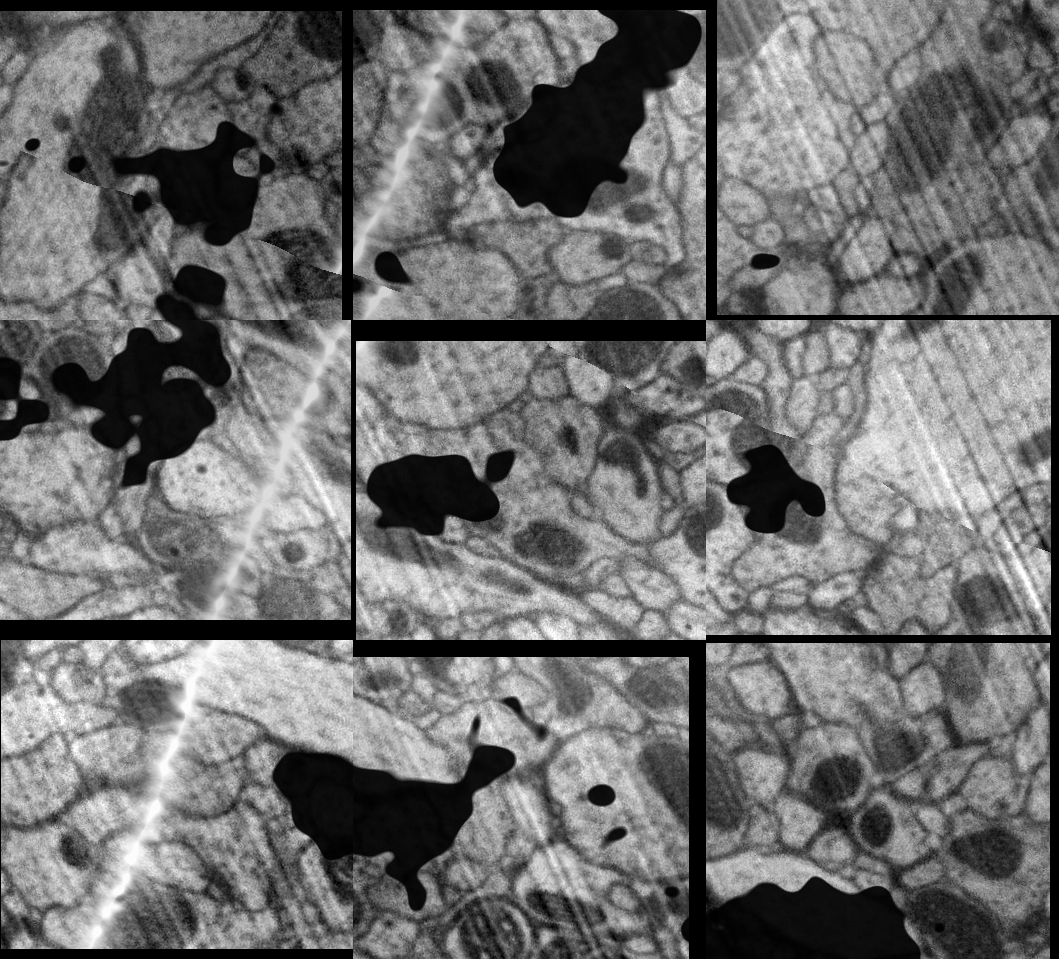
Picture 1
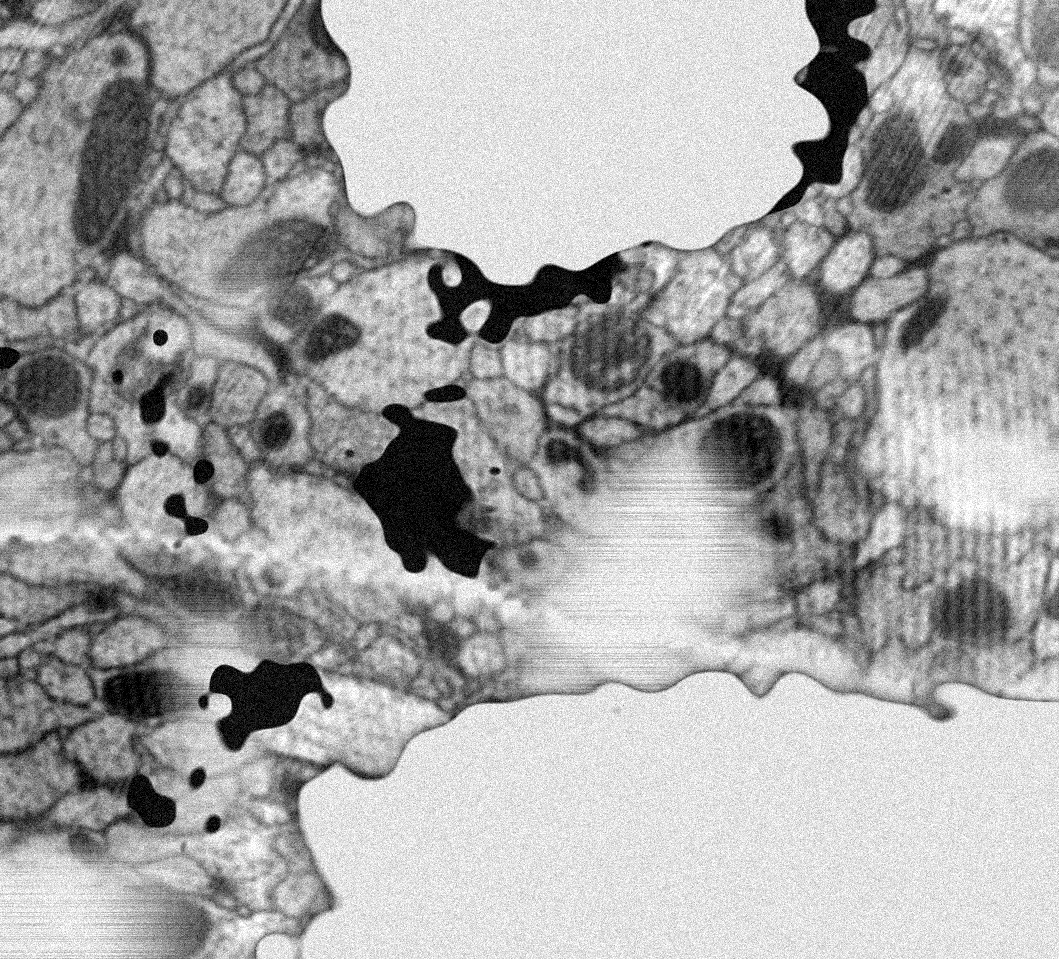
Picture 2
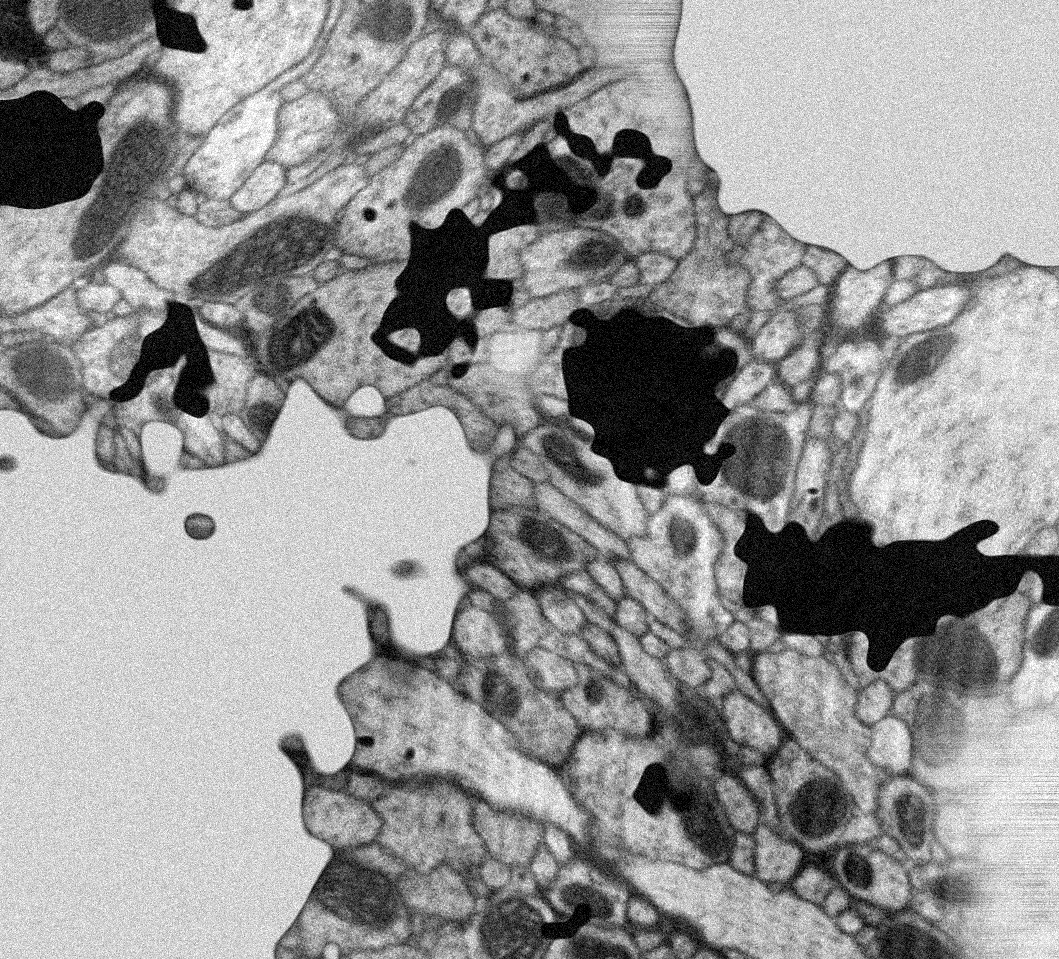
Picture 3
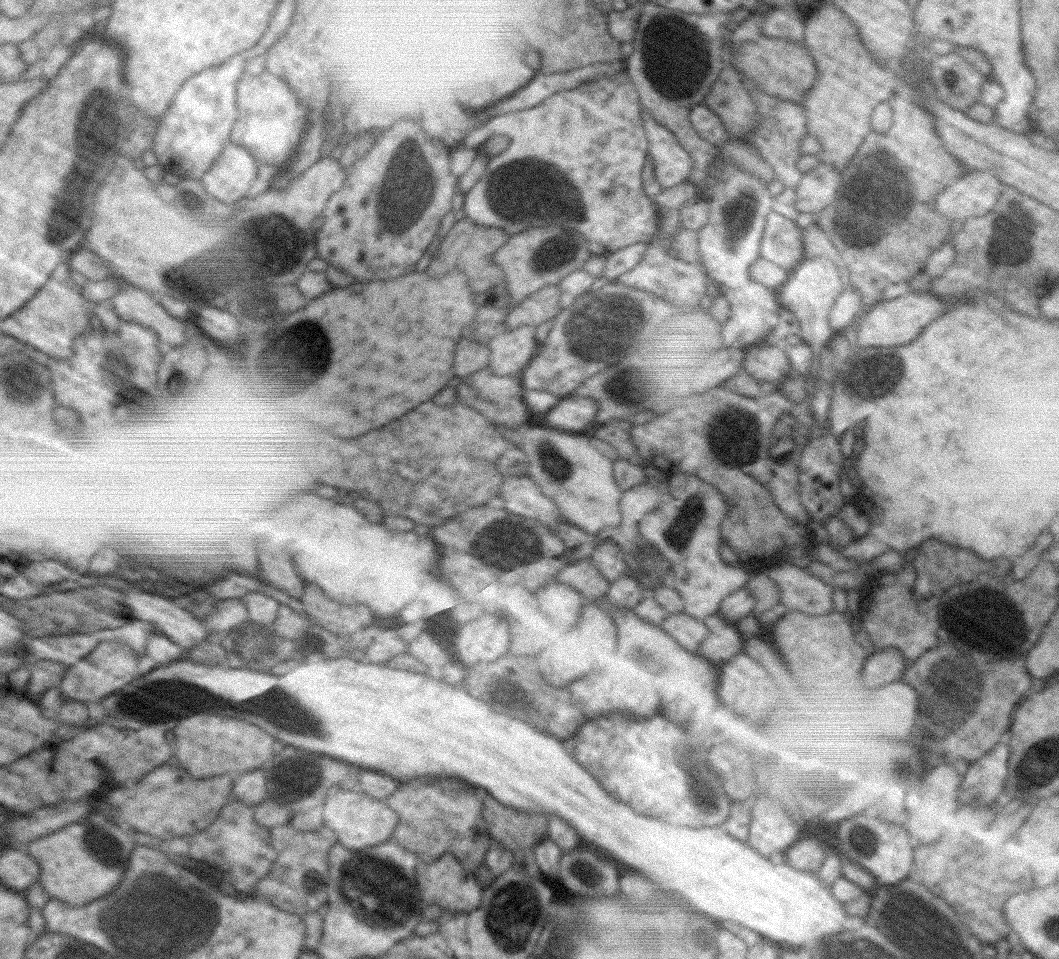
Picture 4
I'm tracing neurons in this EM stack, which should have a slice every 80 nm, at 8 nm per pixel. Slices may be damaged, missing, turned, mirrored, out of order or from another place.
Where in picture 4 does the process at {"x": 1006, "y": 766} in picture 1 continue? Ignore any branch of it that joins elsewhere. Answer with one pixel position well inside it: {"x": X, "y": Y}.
{"x": 940, "y": 787}

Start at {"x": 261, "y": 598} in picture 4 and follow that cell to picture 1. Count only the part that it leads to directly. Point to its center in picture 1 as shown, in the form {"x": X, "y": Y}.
{"x": 303, "y": 550}

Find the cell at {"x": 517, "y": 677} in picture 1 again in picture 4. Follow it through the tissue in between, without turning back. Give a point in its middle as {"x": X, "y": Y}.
{"x": 560, "y": 664}

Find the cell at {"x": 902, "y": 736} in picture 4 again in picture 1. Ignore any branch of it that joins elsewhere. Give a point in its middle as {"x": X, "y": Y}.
{"x": 922, "y": 690}

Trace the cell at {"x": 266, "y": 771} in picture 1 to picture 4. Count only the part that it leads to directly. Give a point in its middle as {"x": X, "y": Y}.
{"x": 251, "y": 788}

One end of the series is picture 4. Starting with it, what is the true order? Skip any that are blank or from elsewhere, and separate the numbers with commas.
4, 3, 2, 1

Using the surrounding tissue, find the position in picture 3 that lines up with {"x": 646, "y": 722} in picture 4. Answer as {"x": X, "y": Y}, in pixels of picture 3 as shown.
{"x": 640, "y": 751}

